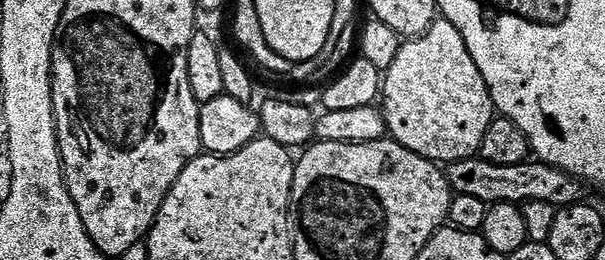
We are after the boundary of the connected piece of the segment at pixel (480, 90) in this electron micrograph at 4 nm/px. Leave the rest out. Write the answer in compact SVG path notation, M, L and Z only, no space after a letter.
M442 17L436 18L425 34L408 38L402 44L381 79L381 110L387 119L390 138L436 165L450 165L478 156L485 129L497 118L495 102L491 100L485 77L481 77L481 69L477 69L477 61L473 61L465 45L465 37Z

